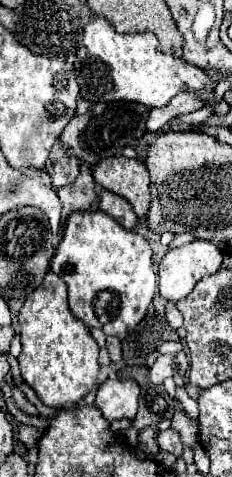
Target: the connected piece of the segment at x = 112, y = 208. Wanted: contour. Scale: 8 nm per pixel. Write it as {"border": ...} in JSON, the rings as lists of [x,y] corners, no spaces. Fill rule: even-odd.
{"border":[[[102,191],[100,193],[98,207],[100,207],[100,211],[114,217],[124,229],[134,229],[134,225],[138,221],[136,213],[132,211],[132,205],[126,199],[122,199],[120,195],[112,193],[112,191]]]}

